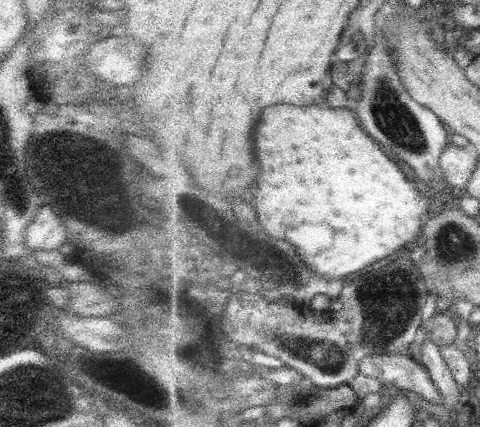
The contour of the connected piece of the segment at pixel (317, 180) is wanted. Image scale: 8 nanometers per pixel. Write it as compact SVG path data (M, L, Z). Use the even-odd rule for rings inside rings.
M324 102L315 105L287 105L279 104L275 107L267 107L263 111L263 119L259 123L259 129L255 131L255 151L259 159L259 181L253 188L252 206L257 209L258 217L262 228L268 235L275 239L281 239L291 243L303 260L307 262L309 268L313 268L318 277L325 279L344 279L351 273L363 271L365 267L385 259L387 255L393 255L401 251L403 247L414 247L423 241L423 232L426 220L429 219L437 210L442 207L438 199L428 193L423 187L419 186L416 181L411 181L411 173L404 165L397 165L387 153L385 147L381 147L371 135L364 129L362 123L357 119L357 111L347 108L328 107Z

